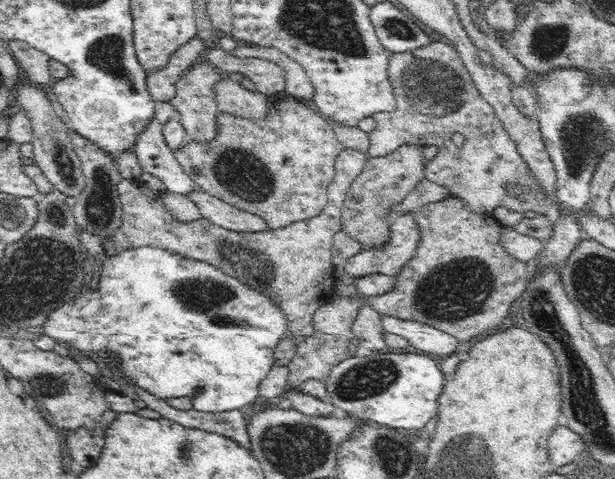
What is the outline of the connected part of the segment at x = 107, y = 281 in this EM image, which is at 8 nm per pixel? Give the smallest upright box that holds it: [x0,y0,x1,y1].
[35,246,288,414]

